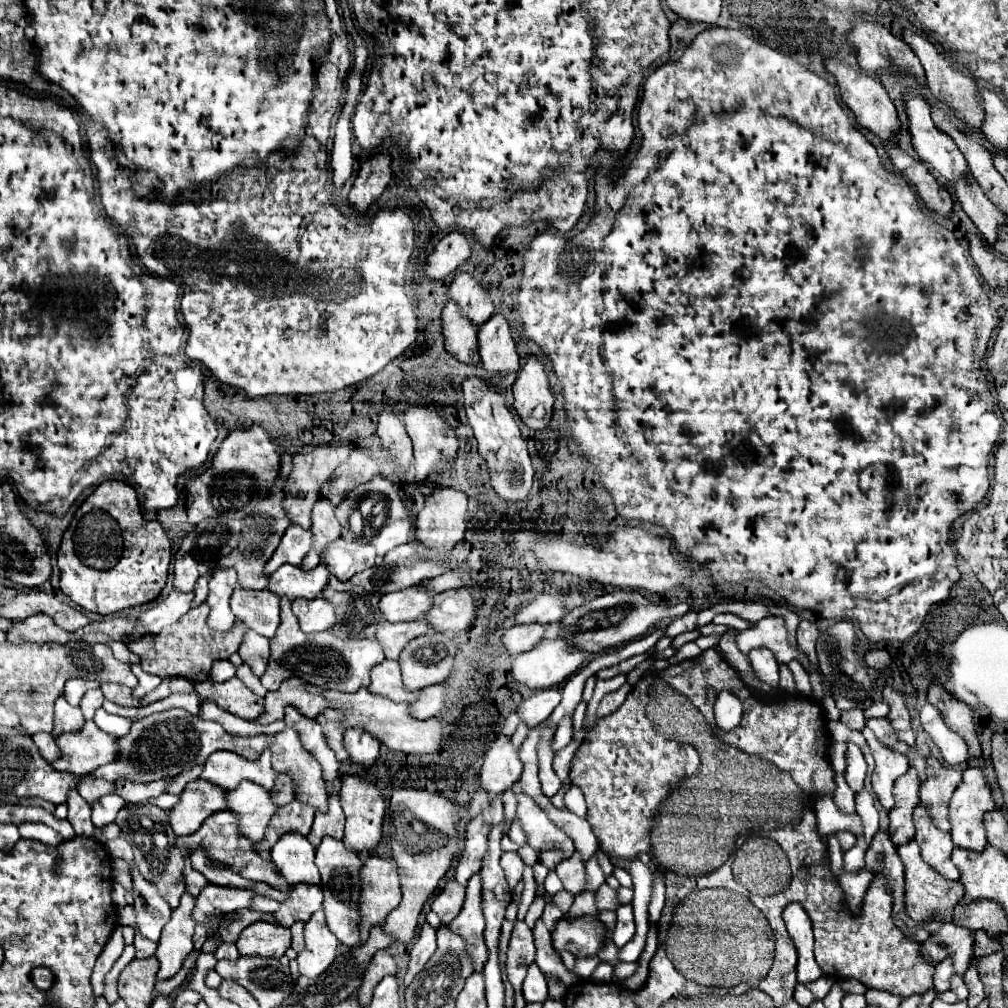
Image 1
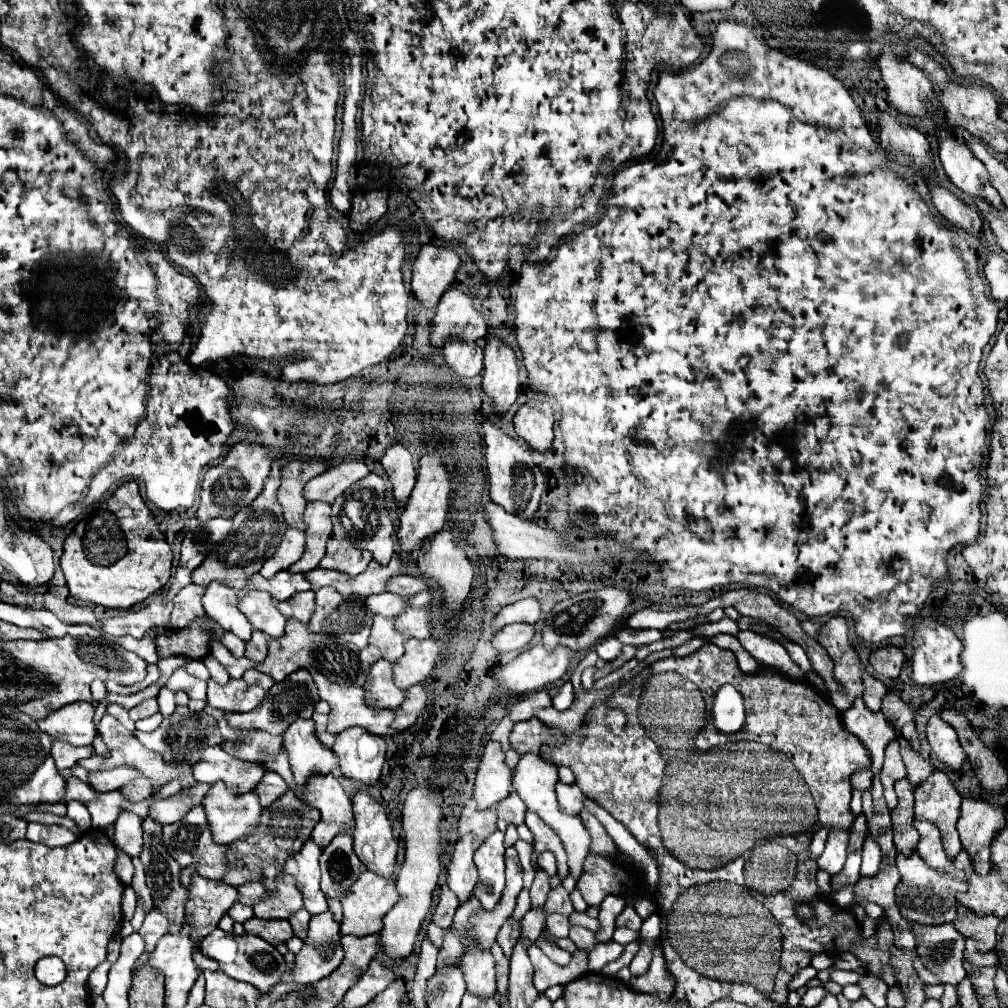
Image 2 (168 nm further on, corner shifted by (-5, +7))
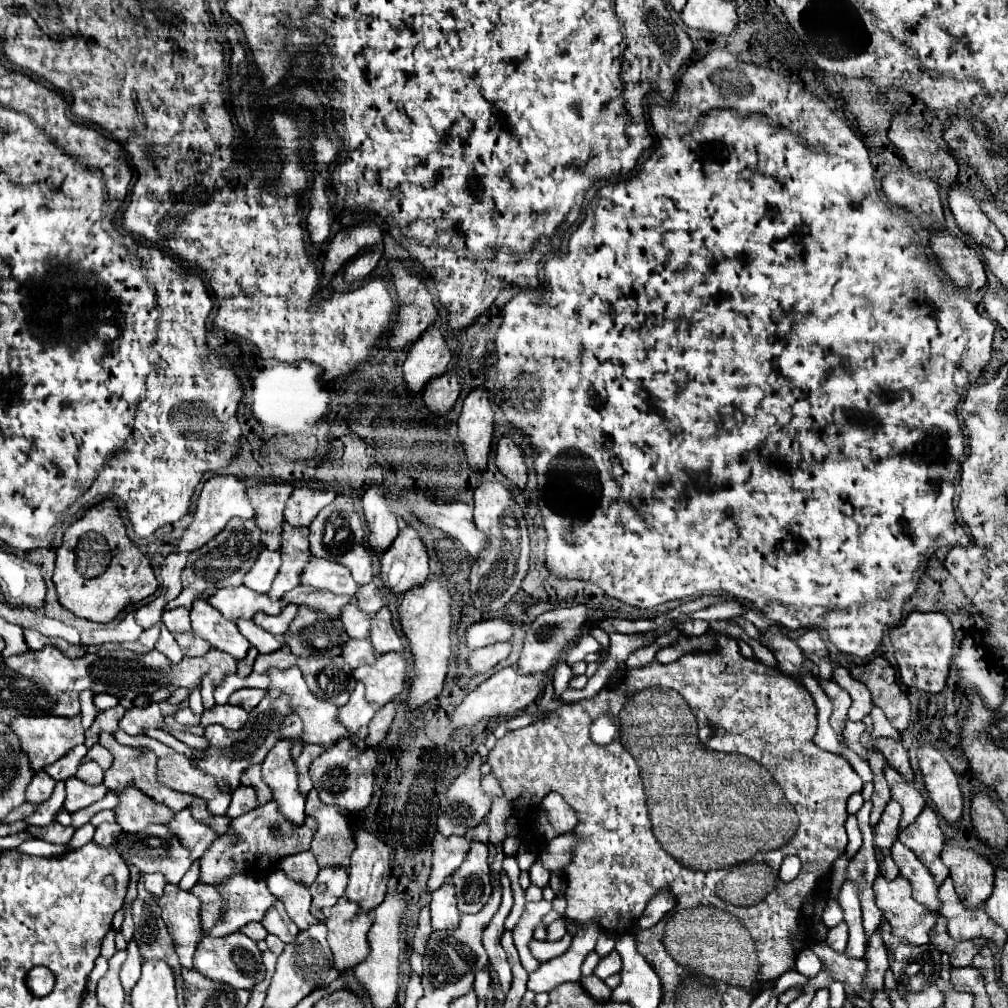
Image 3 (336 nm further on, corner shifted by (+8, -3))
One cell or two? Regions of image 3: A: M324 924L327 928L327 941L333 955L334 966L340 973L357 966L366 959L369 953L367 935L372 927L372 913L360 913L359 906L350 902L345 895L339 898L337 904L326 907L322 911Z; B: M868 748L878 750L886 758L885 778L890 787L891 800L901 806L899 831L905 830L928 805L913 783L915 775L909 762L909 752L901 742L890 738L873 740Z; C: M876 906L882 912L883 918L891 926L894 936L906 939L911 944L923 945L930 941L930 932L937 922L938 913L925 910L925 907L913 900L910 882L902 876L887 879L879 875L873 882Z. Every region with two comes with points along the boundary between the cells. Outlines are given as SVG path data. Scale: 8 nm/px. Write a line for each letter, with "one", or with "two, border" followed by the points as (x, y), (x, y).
A: one
B: two, border (887, 767), (890, 766), (908, 781), (912, 782)
C: one

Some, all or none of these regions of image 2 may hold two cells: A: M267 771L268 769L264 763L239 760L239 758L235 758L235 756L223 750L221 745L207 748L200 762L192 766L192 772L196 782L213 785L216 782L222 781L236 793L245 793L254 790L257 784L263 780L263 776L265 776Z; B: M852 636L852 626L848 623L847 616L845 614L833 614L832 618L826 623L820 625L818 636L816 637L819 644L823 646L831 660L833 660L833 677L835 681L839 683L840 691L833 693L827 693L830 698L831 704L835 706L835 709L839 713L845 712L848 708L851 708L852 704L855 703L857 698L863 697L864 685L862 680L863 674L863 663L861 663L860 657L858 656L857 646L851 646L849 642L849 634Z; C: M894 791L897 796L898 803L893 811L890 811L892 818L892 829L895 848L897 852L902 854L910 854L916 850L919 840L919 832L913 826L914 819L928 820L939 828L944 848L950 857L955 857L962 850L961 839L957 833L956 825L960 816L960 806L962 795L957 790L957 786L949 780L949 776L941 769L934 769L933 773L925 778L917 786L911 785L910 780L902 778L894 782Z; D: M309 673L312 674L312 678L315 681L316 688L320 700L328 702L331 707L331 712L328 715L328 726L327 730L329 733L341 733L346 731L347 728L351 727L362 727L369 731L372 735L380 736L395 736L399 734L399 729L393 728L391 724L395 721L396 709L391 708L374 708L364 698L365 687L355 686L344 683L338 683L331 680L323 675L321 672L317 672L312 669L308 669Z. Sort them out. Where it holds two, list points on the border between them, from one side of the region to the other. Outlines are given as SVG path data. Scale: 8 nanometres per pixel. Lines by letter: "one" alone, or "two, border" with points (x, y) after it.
A: one
B: one
C: two, border (914, 787), (913, 803), (914, 818)
D: one

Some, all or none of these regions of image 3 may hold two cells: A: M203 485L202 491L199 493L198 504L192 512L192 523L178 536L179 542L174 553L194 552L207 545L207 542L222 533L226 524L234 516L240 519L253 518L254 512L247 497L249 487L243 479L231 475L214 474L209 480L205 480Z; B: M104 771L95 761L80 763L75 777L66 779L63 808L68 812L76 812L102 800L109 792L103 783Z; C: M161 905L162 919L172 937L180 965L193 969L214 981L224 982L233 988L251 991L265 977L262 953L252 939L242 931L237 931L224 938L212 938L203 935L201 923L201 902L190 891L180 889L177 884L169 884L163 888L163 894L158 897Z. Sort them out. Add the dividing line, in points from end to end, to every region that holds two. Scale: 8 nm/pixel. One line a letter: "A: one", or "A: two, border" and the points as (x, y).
A: one
B: two, border (75, 777), (91, 784), (103, 783)
C: two, border (203, 935), (192, 954), (193, 968)

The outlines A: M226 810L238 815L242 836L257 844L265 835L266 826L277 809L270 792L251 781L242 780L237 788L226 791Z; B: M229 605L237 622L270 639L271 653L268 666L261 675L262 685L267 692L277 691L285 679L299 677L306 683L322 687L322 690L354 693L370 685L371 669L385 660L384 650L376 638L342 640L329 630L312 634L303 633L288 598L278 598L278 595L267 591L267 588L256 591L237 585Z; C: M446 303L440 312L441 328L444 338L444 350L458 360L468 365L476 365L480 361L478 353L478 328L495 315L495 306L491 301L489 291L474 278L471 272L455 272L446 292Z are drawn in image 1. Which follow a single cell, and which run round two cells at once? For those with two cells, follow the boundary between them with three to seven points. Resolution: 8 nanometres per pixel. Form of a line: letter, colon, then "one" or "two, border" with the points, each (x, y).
A: one
B: two, border (280, 598), (278, 601), (279, 624), (270, 639)
C: two, border (447, 300), (452, 300), (461, 313), (477, 328)

